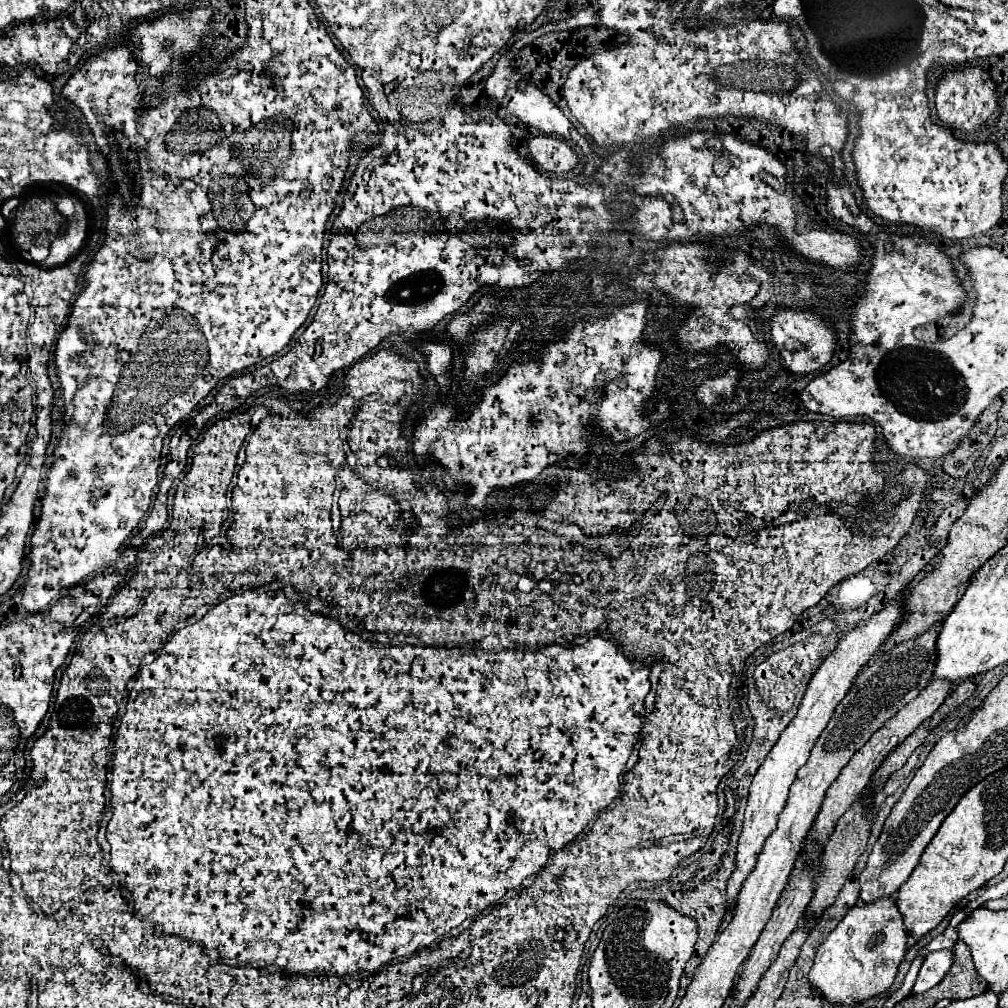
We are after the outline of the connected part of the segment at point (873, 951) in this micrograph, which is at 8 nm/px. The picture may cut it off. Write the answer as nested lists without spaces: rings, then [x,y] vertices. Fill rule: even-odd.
[[[878,899],[878,903],[856,903],[848,915],[836,925],[828,939],[818,947],[808,981],[826,1003],[854,1005],[884,993],[894,983],[898,965],[904,961],[908,935],[894,899]]]

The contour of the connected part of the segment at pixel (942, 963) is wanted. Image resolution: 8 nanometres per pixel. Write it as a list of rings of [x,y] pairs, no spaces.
[[[942,949],[942,951],[934,951],[930,953],[918,973],[918,979],[912,987],[912,993],[926,993],[928,989],[932,989],[934,985],[940,983],[940,979],[946,975],[946,971],[950,969],[952,963],[952,951],[950,949]]]

